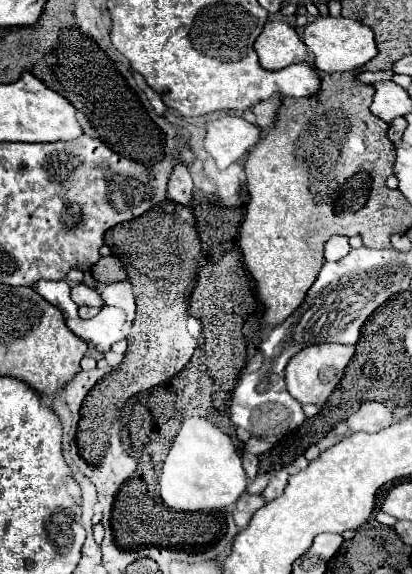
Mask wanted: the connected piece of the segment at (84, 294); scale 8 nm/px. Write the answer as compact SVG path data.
M77 284L77 286L71 288L71 300L77 306L97 306L97 308L103 306L103 300L97 294L97 290L95 288L89 288L85 284Z

